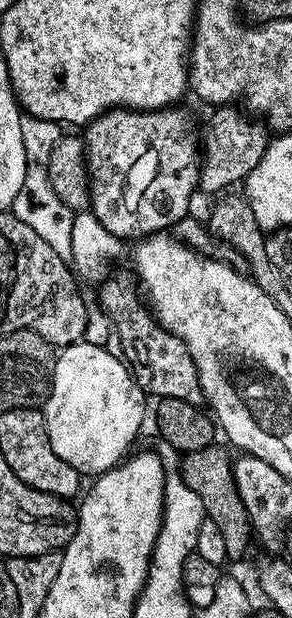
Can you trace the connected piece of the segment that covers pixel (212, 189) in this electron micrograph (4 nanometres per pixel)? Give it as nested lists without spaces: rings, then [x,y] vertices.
[[[228,105],[214,109],[213,119],[205,130],[205,138],[203,134],[203,165],[199,186],[202,191],[206,190],[207,193],[213,194],[212,196],[236,187],[233,186],[236,182],[237,185],[244,183],[251,168],[255,168],[259,160],[263,160],[263,152],[271,141],[266,127],[260,121],[253,120],[253,123],[249,123],[250,119],[240,109],[233,109],[237,108]]]

